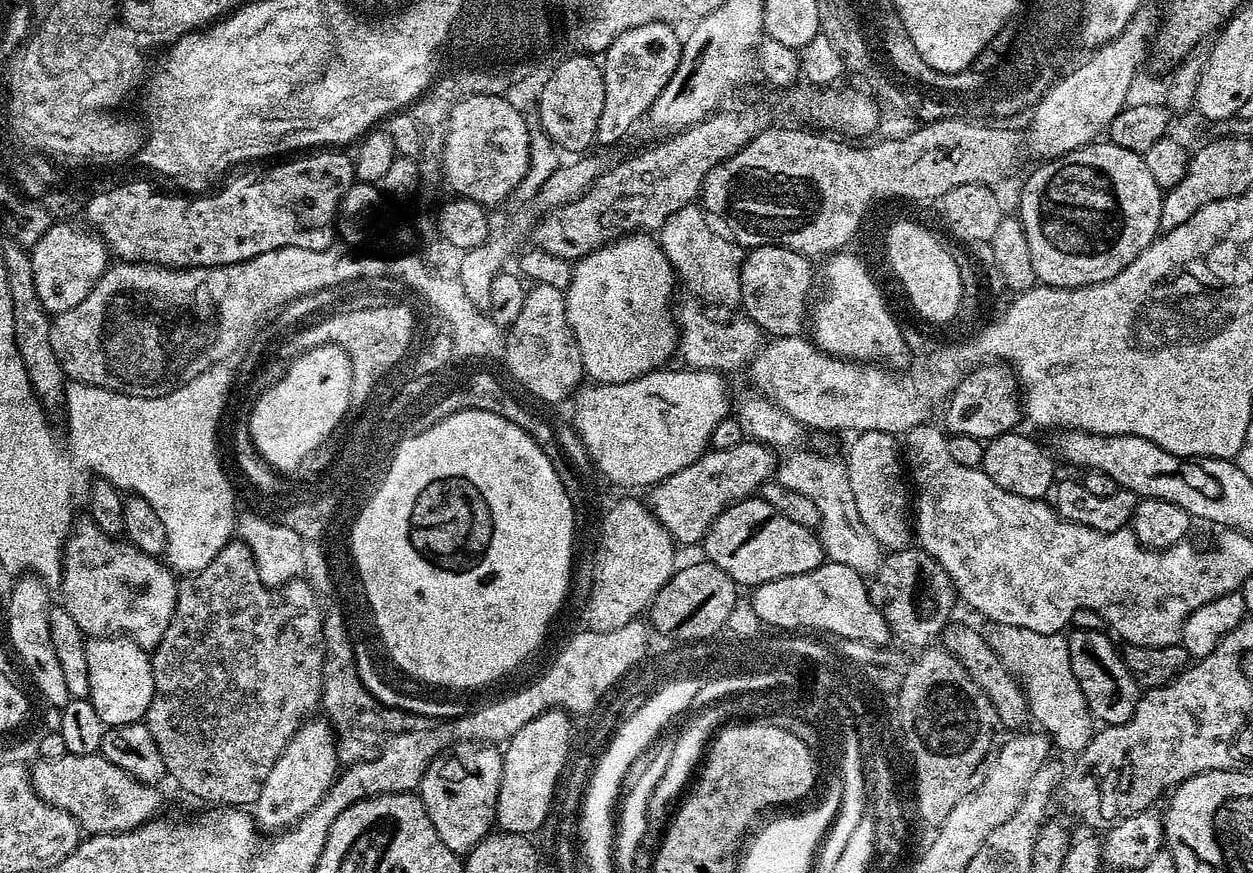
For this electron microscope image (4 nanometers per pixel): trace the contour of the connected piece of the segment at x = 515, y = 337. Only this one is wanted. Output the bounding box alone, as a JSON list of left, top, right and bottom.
[502,284,586,404]

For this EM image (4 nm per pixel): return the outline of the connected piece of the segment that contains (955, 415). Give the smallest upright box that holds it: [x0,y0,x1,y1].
[944,362,1022,442]

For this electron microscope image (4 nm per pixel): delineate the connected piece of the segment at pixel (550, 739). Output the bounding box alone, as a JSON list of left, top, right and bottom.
[494,708,572,836]

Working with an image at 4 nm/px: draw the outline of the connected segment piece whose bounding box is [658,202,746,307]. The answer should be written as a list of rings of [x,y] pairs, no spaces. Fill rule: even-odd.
[[[694,202],[687,204],[670,214],[659,229],[658,243],[673,267],[680,268],[692,258],[698,270],[700,286],[708,299],[722,306],[737,307],[741,303],[739,271],[745,258],[745,249],[723,233],[716,234],[706,218],[708,219],[707,213],[701,205]]]

